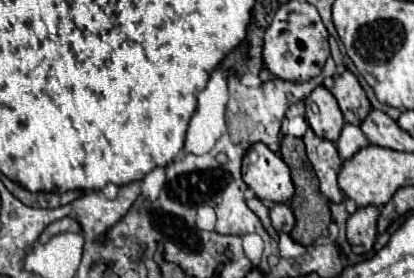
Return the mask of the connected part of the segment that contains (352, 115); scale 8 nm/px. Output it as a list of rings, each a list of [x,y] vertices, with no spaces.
[[[345,71],[339,77],[335,77],[331,93],[337,99],[345,121],[349,121],[353,125],[359,125],[365,119],[367,111],[371,111],[371,105],[365,97],[365,91],[361,89],[357,77],[351,71]]]

